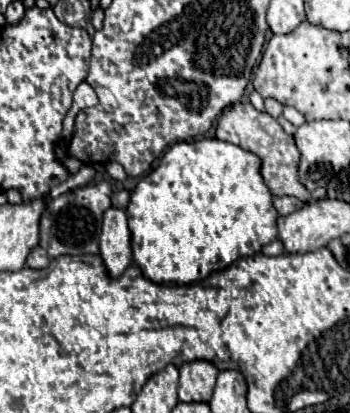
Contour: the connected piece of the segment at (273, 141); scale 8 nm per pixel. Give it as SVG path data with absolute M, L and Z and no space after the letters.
M236 103L236 105L228 107L222 113L222 117L218 119L216 137L220 141L228 141L246 151L252 151L262 159L262 177L264 177L268 189L272 191L272 195L292 195L304 203L312 201L312 193L300 183L300 177L298 177L300 151L294 143L294 137L288 135L274 117L254 109L252 103Z

